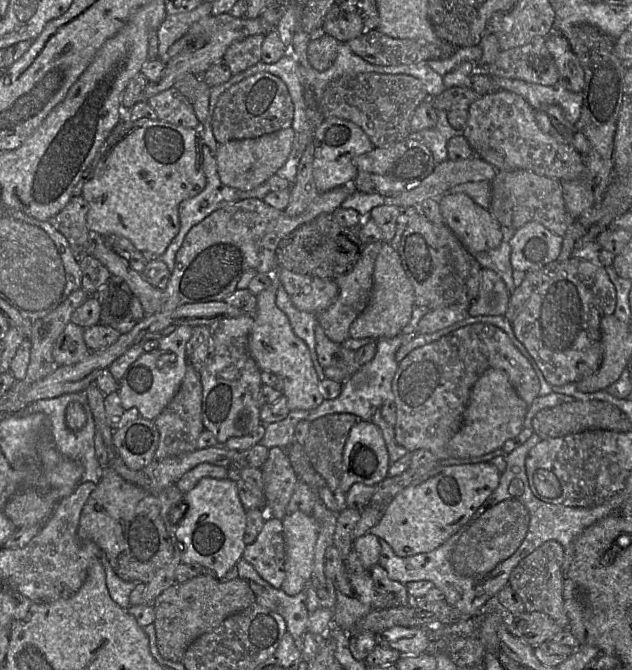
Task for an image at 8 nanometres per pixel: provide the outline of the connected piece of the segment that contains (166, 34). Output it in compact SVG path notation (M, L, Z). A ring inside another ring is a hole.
M202 2L194 10L167 15L158 29L158 58L162 61L168 59L168 49L177 40L182 38L192 24L200 19L211 15L212 5L208 2Z

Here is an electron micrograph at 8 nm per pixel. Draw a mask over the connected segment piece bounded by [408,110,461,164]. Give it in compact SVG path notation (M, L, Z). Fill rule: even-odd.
M437 110L437 123L431 129L424 129L419 132L411 132L408 138L419 141L431 152L436 164L446 161L448 158L448 141L457 134L448 122L447 112Z

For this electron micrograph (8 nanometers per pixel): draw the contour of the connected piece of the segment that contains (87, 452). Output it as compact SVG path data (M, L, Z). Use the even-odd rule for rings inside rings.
M74 392L63 394L61 396L49 399L41 399L28 404L22 411L17 414L33 414L43 413L48 418L48 428L50 436L56 446L56 449L65 457L80 462L83 466L83 475L81 482L93 482L97 484L102 477L102 467L99 465L95 458L95 452L93 447L94 437L94 422L91 412L87 406L83 393ZM78 402L86 415L86 421L84 426L78 431L70 430L65 423L65 410L69 403Z

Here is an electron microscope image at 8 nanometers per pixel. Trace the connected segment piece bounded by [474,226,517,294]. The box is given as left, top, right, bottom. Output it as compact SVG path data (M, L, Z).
M501 226L503 234L502 242L499 247L477 252L474 257L482 266L482 268L488 268L495 271L505 282L508 290L512 292L516 286L513 279L514 269L511 264L511 246L510 240L517 231L517 229Z

